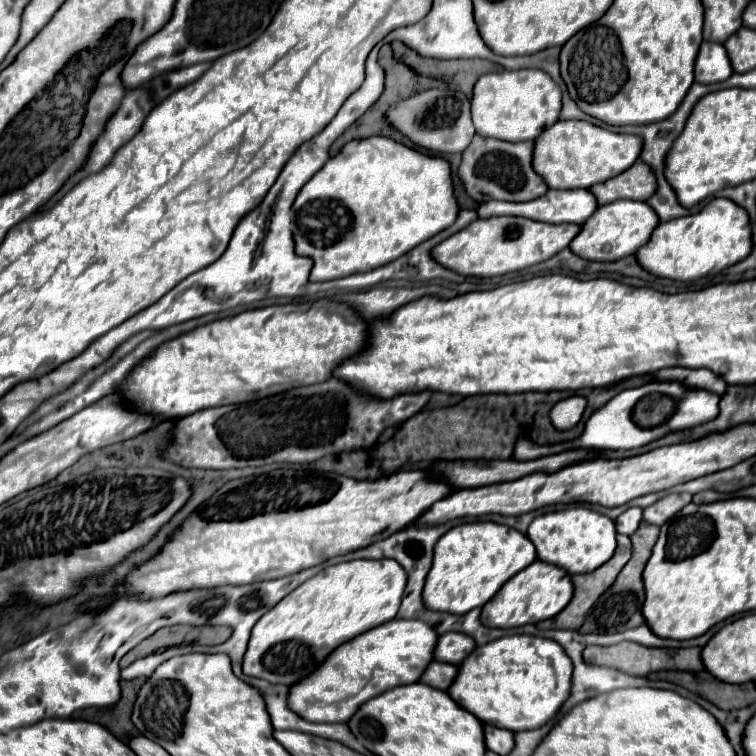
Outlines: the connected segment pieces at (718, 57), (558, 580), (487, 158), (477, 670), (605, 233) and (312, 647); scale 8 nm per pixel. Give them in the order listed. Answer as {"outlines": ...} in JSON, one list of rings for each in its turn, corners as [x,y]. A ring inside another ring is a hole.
{"outlines":[[[[702,42],[700,54],[696,58],[694,74],[696,74],[696,82],[700,82],[700,84],[724,82],[724,80],[728,80],[728,76],[734,74],[732,64],[730,64],[728,54],[722,48],[722,44]]],[[[532,562],[528,568],[520,570],[516,576],[512,576],[494,596],[492,600],[482,608],[482,620],[484,626],[494,628],[514,628],[524,624],[538,624],[542,620],[548,620],[556,616],[572,598],[572,582],[568,572],[562,568],[548,564],[548,562]]],[[[474,136],[472,144],[462,152],[460,178],[466,186],[466,192],[476,202],[508,200],[508,202],[528,202],[544,196],[548,192],[546,182],[536,174],[532,166],[534,142],[506,142],[486,136]]],[[[504,636],[484,646],[476,646],[476,650],[460,664],[460,672],[454,684],[448,688],[450,698],[460,704],[464,710],[474,714],[482,724],[492,724],[496,728],[506,728],[512,732],[520,730],[534,730],[544,726],[560,706],[566,702],[568,692],[572,688],[572,662],[560,644],[540,636]]],[[[616,200],[612,204],[600,206],[592,218],[582,226],[576,240],[570,242],[570,250],[578,254],[584,260],[598,260],[598,262],[610,262],[620,260],[624,256],[636,254],[656,230],[660,222],[656,220],[656,212],[648,208],[646,202],[638,200]]],[[[350,560],[324,568],[314,578],[300,584],[284,600],[280,600],[270,612],[266,612],[252,628],[248,652],[244,656],[244,674],[254,678],[264,678],[272,684],[294,686],[316,668],[344,642],[368,632],[384,622],[396,618],[402,594],[406,588],[406,572],[396,560]]]]}

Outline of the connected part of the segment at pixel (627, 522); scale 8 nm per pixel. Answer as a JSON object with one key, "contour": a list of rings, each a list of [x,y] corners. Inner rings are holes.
{"contour":[[[628,508],[616,518],[616,532],[630,536],[636,532],[640,520],[642,520],[642,508]]]}

